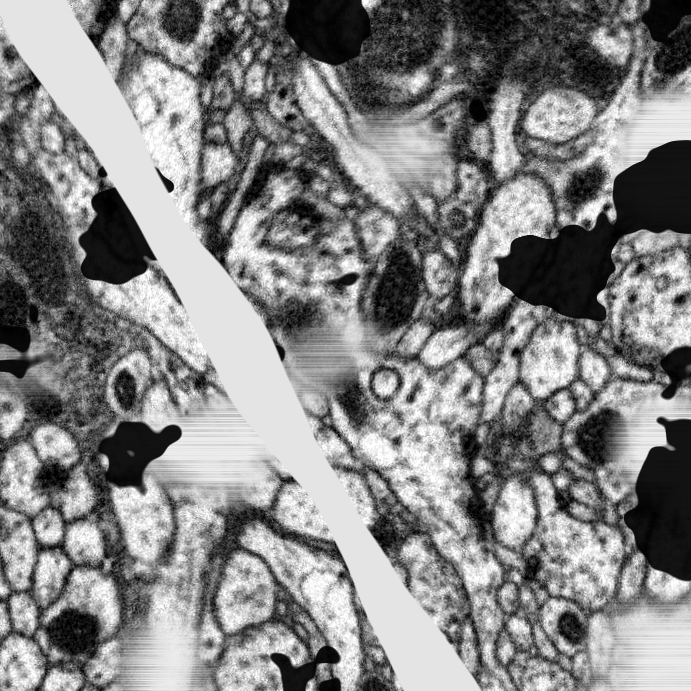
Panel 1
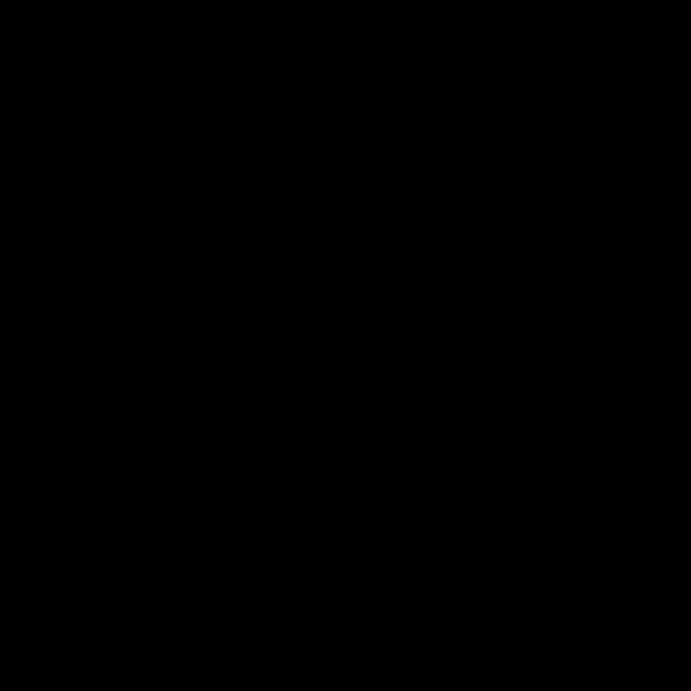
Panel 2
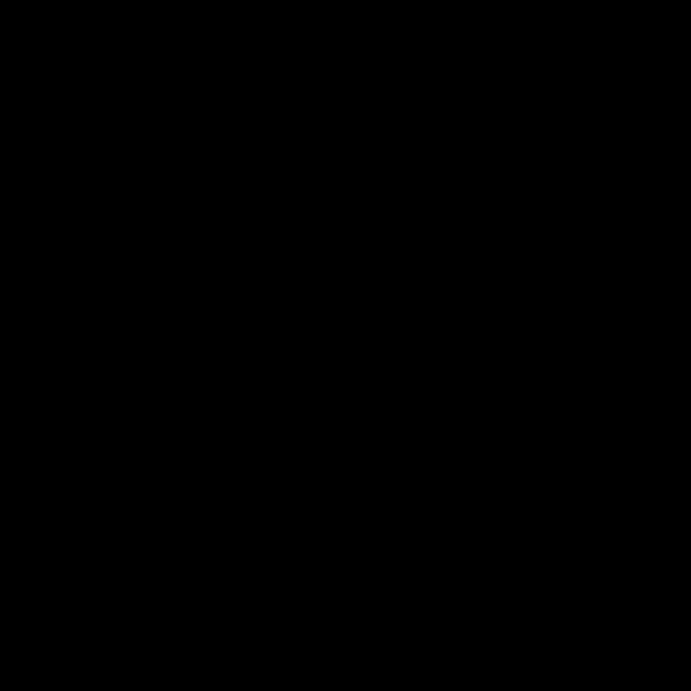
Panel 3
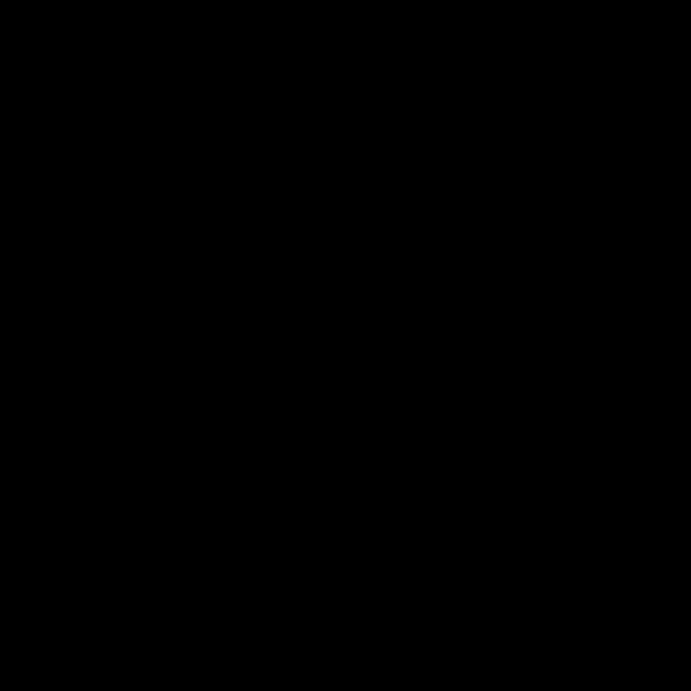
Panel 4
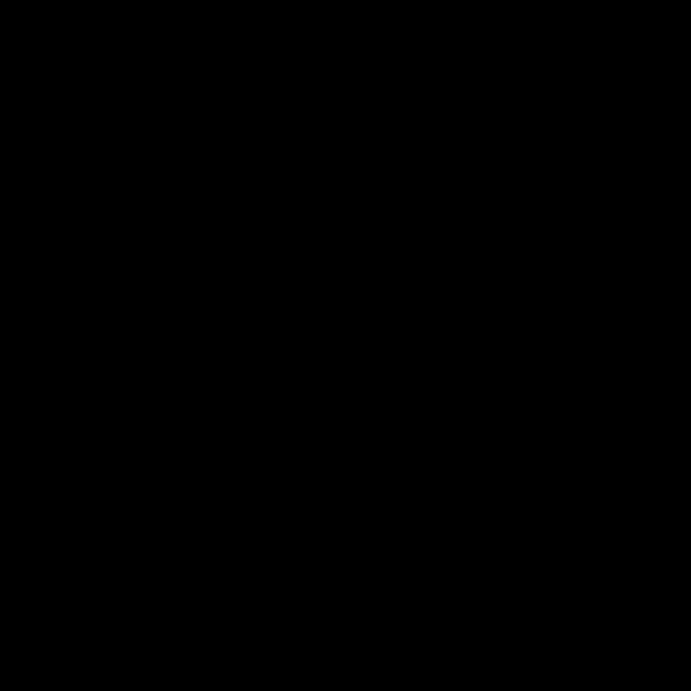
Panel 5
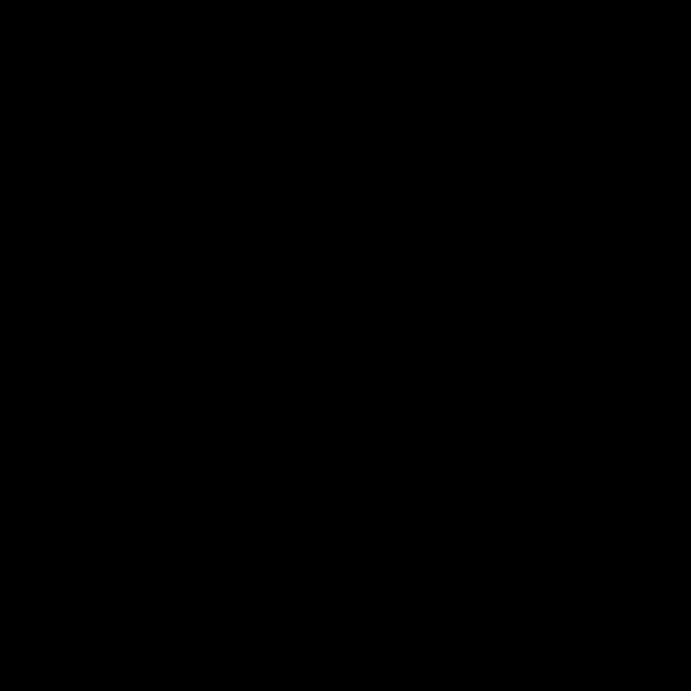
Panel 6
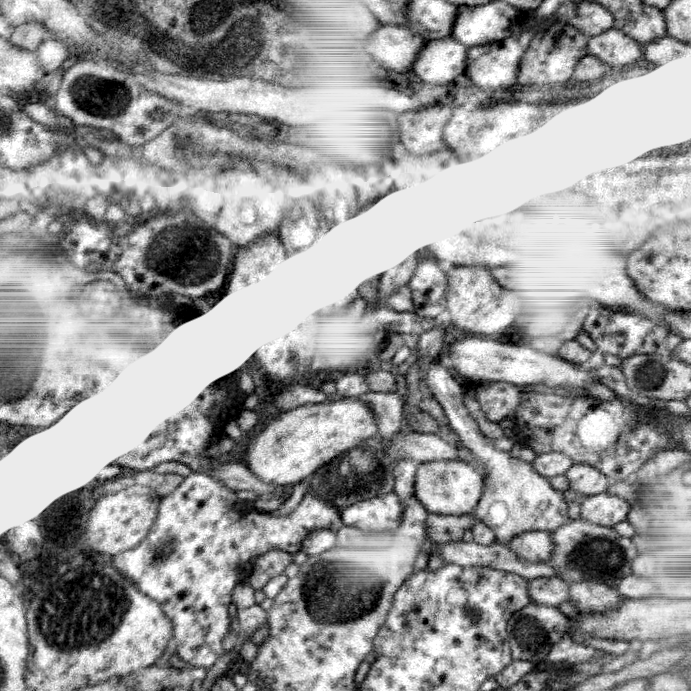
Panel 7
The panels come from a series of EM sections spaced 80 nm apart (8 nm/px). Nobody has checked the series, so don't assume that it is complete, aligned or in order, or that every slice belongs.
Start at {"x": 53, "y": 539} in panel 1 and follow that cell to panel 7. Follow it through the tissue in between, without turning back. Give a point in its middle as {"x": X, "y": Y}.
{"x": 434, "y": 19}

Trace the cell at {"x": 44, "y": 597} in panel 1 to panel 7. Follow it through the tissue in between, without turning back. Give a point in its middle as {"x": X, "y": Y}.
{"x": 495, "y": 22}

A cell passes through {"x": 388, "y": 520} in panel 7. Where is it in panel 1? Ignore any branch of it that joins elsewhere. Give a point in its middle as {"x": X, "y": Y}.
{"x": 553, "y": 358}

